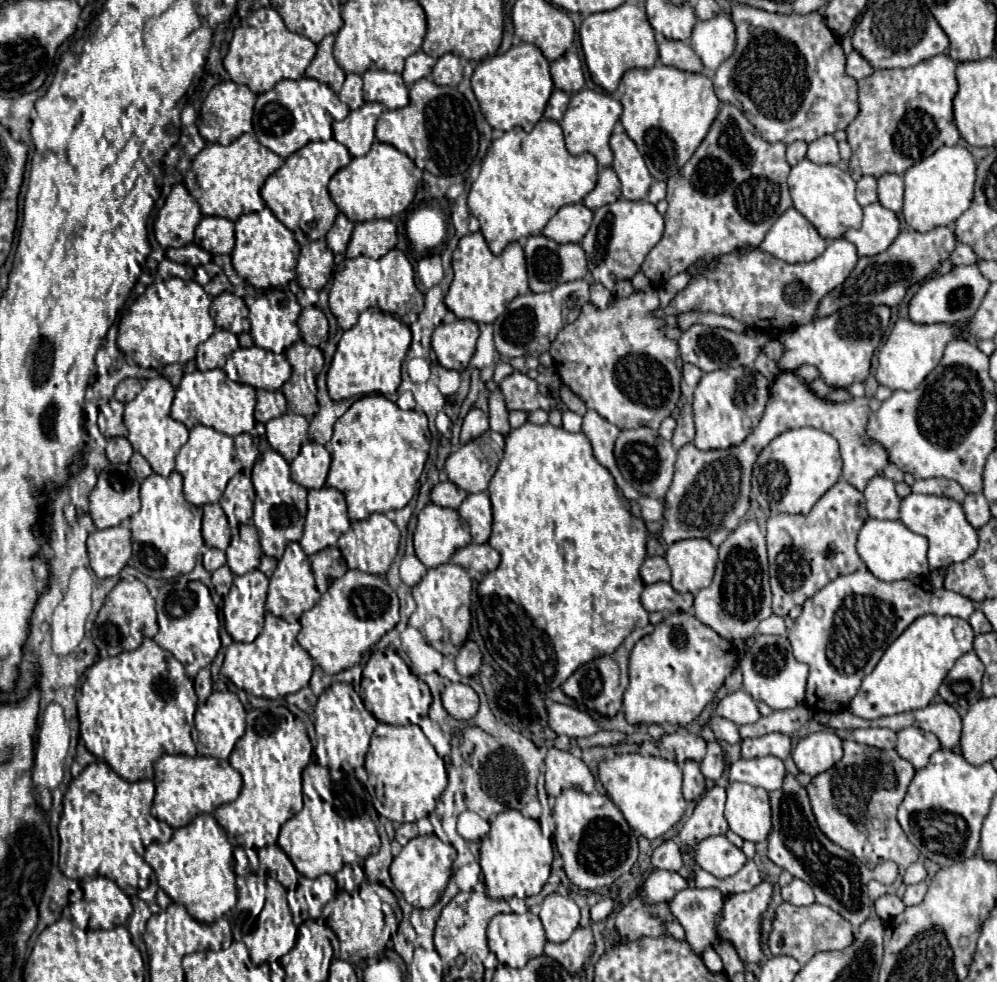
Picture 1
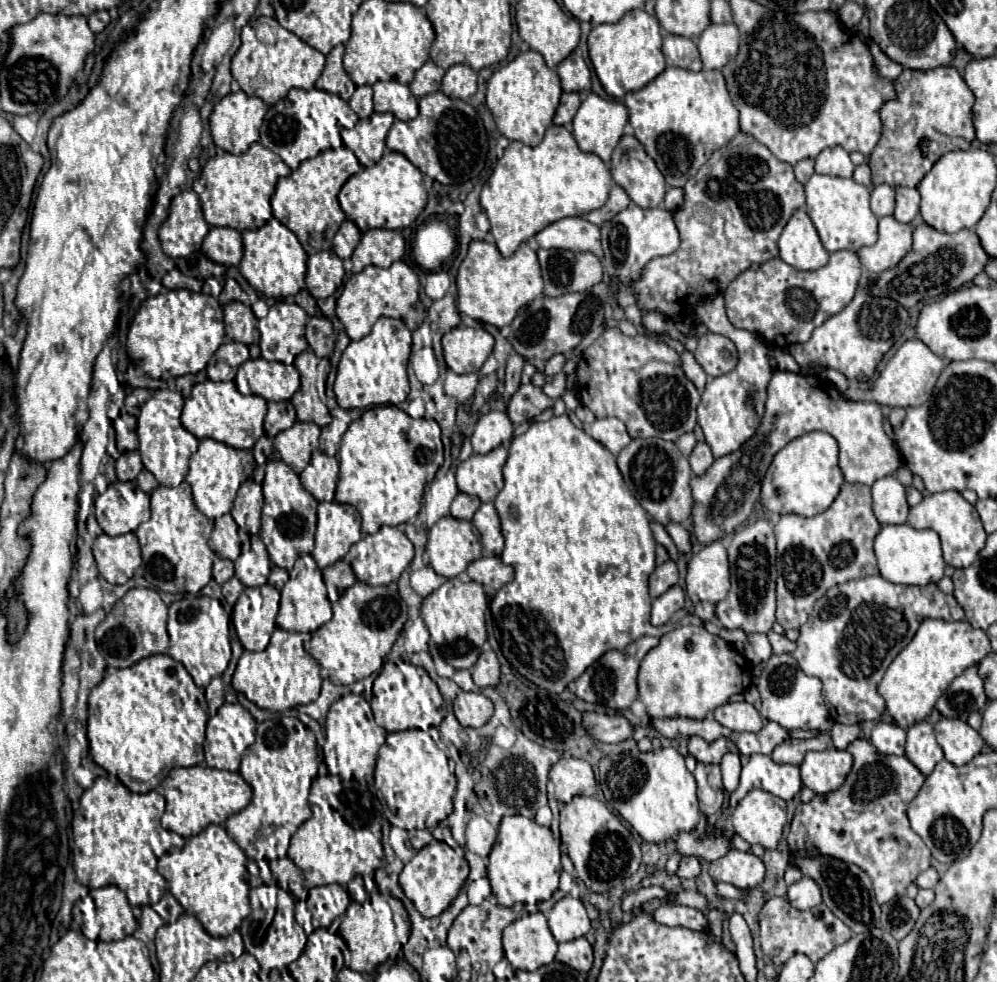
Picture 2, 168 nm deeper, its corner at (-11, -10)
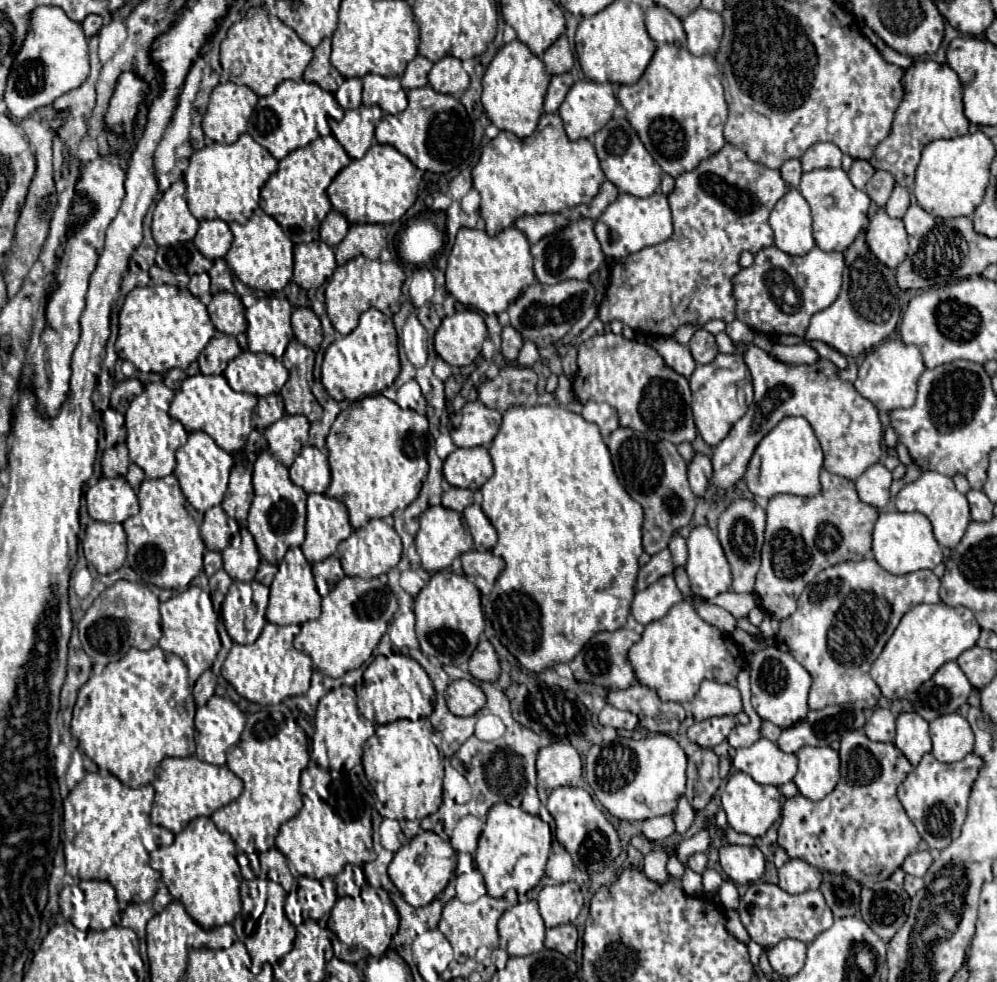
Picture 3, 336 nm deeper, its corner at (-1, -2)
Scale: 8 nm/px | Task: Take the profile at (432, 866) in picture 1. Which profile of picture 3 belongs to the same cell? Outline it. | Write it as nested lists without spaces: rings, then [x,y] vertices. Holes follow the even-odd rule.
[[[421,830],[409,844],[405,844],[399,852],[395,852],[393,862],[389,864],[389,878],[403,894],[405,902],[411,906],[427,906],[445,890],[451,874],[457,866],[457,852],[451,848],[449,842],[439,838],[435,832]]]

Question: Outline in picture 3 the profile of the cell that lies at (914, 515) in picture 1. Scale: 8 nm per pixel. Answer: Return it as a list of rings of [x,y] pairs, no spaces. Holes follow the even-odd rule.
[[[923,472],[919,480],[907,484],[897,494],[895,506],[899,512],[921,512],[921,514],[925,514],[929,518],[929,522],[933,524],[935,540],[947,548],[955,548],[961,542],[961,538],[963,538],[963,534],[971,522],[967,498],[955,488],[953,478],[939,474],[939,472]]]

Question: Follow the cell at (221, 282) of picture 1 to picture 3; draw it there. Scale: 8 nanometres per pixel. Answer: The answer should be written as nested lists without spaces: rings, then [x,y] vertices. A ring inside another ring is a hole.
[[[217,260],[213,264],[213,268],[209,270],[209,276],[211,276],[211,294],[217,294],[217,292],[235,292],[233,290],[233,282],[231,282],[231,272],[229,272],[229,266],[225,264],[225,260]]]

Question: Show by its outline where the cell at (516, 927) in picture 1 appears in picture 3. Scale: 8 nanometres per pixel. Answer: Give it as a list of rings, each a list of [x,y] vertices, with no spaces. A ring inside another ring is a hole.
[[[535,900],[519,902],[499,918],[499,940],[499,948],[507,950],[509,956],[543,950],[545,924]]]

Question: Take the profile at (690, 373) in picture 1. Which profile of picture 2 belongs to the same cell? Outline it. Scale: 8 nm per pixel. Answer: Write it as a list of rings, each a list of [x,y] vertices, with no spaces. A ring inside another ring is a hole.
[[[683,350],[683,352],[679,354],[679,358],[681,358],[681,368],[683,368],[685,376],[697,386],[699,392],[703,392],[703,388],[705,388],[705,384],[707,384],[707,374],[705,374],[705,370],[697,364],[697,360],[693,358],[693,354],[691,354],[689,350]]]

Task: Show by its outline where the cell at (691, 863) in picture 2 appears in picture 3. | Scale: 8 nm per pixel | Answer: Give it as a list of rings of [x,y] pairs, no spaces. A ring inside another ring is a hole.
[[[691,854],[691,856],[687,858],[687,866],[689,866],[693,872],[701,874],[701,872],[707,868],[707,856],[705,856],[705,854]]]

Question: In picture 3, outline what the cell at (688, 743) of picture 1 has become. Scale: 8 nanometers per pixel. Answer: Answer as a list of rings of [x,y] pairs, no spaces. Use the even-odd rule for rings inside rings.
[[[729,716],[709,718],[703,722],[695,722],[687,730],[687,738],[691,742],[699,744],[701,748],[715,748],[717,744],[721,744],[727,738],[727,734],[731,732],[733,726],[735,726],[735,720]]]

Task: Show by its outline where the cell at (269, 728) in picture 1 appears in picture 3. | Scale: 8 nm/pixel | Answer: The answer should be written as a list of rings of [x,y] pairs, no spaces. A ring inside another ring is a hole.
[[[261,710],[261,712],[247,716],[247,724],[241,734],[241,740],[227,754],[229,770],[243,780],[245,788],[237,800],[219,808],[211,816],[215,826],[233,838],[235,858],[237,857],[236,846],[239,852],[245,852],[249,856],[249,860],[275,846],[275,836],[279,834],[279,826],[283,822],[287,822],[289,818],[293,818],[301,810],[300,777],[301,770],[307,766],[307,762],[309,762],[307,734],[293,718],[285,718],[283,714],[277,712],[277,722],[275,722],[269,714],[269,710]]]

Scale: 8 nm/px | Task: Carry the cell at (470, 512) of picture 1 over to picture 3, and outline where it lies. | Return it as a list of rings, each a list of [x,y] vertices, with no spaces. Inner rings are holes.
[[[473,502],[471,506],[467,506],[463,510],[463,516],[475,538],[477,550],[491,550],[491,546],[495,546],[495,542],[497,542],[497,532],[493,528],[493,524],[489,522],[489,518],[485,516],[481,504]]]

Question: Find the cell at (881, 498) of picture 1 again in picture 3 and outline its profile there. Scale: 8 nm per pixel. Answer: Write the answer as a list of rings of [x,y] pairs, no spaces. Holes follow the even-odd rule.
[[[873,464],[861,474],[861,478],[855,480],[855,486],[861,502],[871,504],[879,512],[883,512],[891,500],[891,482],[891,472],[883,464]]]

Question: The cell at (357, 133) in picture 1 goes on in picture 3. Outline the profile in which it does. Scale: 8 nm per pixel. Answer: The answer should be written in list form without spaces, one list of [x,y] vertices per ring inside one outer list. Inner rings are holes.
[[[359,106],[357,110],[347,110],[345,118],[335,122],[331,132],[351,158],[363,158],[373,144],[375,126],[381,116],[383,110],[379,106]]]

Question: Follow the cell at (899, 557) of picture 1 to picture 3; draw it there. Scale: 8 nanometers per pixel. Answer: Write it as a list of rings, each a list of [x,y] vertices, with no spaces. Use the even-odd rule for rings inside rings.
[[[897,510],[881,512],[873,528],[873,556],[881,568],[903,576],[917,570],[933,570],[943,560],[943,550],[933,536],[931,522],[917,512],[903,514]]]

